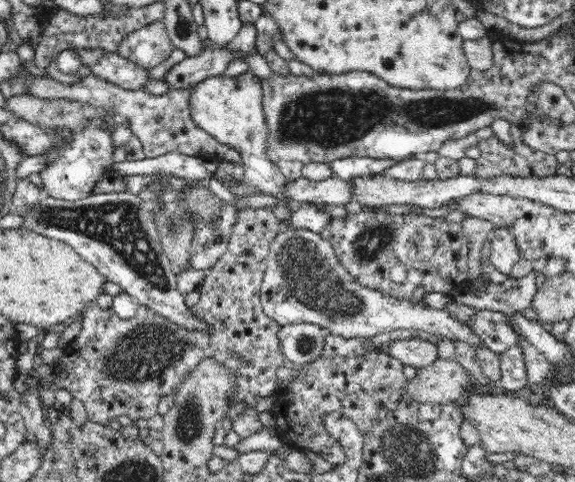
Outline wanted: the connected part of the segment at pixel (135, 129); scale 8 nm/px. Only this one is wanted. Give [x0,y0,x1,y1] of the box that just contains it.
[23,75,242,165]

